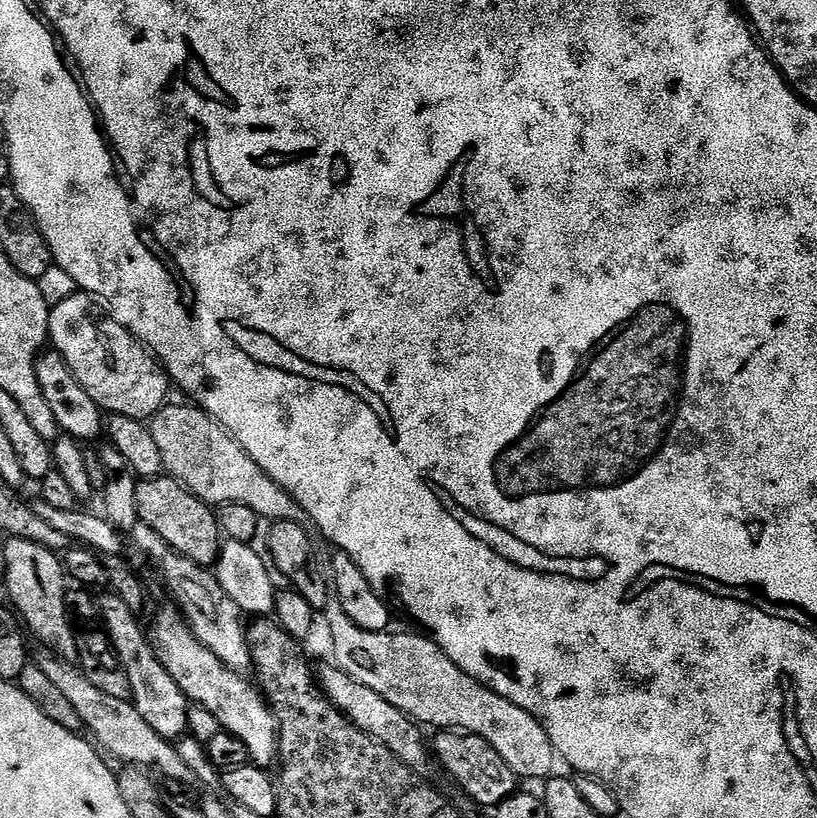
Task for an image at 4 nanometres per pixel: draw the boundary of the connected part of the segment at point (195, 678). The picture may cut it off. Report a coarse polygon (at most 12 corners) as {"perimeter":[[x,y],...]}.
{"perimeter":[[175,607],[150,624],[156,657],[193,705],[278,760],[280,728],[251,679],[206,650]]}

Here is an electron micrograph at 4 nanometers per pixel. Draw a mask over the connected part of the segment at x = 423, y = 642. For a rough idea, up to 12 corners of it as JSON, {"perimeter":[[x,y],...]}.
{"perimeter":[[329,595],[336,667],[432,730],[486,738],[521,781],[544,727],[427,636],[362,630]]}

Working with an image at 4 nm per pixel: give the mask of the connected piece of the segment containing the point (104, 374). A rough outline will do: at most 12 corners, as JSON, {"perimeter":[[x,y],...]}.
{"perimeter":[[93,297],[48,313],[51,347],[105,413],[148,422],[168,373]]}

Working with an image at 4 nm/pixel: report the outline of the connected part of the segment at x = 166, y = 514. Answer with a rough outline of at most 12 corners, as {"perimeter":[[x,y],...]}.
{"perimeter":[[178,480],[137,483],[138,520],[195,564],[215,565],[216,513]]}

